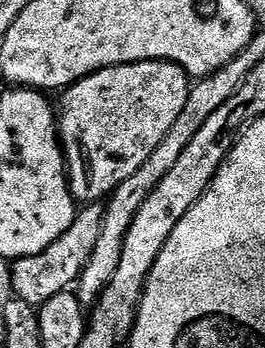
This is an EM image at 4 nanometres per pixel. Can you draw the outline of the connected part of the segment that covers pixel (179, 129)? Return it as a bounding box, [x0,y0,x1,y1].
[77,77,215,307]

